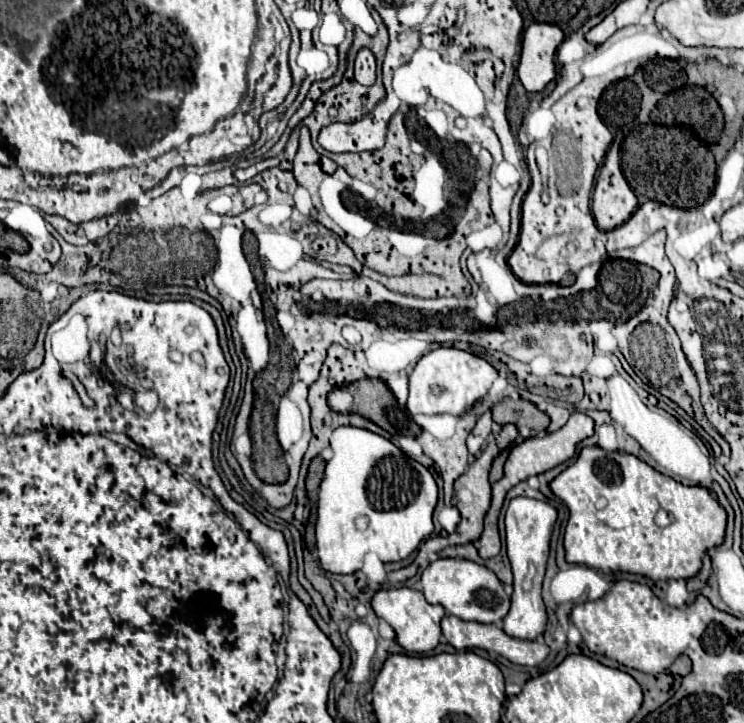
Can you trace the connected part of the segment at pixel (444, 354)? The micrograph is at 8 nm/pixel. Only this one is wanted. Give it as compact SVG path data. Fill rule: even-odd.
M439 347L433 349L431 353L423 355L411 377L409 377L409 399L407 399L407 409L409 413L425 413L425 415L439 415L439 413L449 413L449 415L461 415L471 409L471 405L487 393L491 387L493 379L497 377L497 371L481 357L459 351L459 349L447 349Z

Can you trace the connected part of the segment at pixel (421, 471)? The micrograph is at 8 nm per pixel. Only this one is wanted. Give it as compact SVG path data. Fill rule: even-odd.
M351 425L339 427L331 435L333 457L325 465L325 475L318 494L317 521L315 524L316 548L321 567L329 573L355 573L363 567L367 553L377 553L383 563L401 561L409 557L421 541L433 533L433 509L437 505L437 483L433 475L417 461L407 457L389 439L375 435L367 429L355 429ZM367 515L369 525L365 531L355 527L355 517Z

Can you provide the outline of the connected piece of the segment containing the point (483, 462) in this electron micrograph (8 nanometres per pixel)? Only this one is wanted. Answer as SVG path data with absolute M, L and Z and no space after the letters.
M507 423L507 425L497 427L497 429L491 433L489 445L481 451L481 455L479 455L473 463L469 463L467 471L455 481L455 507L457 507L459 513L461 513L461 521L459 521L455 533L449 537L449 541L443 541L443 547L445 547L445 545L473 543L473 541L479 539L479 535L481 535L481 531L483 531L483 517L485 517L485 513L487 513L487 509L489 509L489 503L491 503L491 485L489 485L489 479L487 479L489 469L491 469L491 461L493 461L493 457L495 457L501 449L505 449L505 447L507 447L511 441L515 441L515 439L517 439L517 427L515 427L515 425Z

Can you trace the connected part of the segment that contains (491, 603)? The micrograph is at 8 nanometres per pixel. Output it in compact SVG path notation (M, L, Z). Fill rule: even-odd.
M437 559L433 561L421 575L423 595L429 603L439 603L445 607L447 613L465 619L465 621L479 621L479 623L499 623L509 611L509 597L503 591L503 583L499 577L469 559Z

